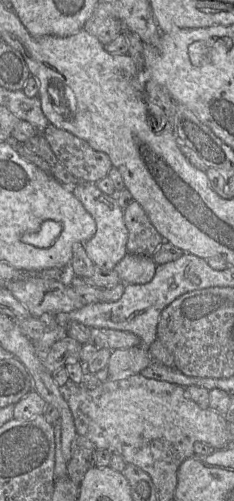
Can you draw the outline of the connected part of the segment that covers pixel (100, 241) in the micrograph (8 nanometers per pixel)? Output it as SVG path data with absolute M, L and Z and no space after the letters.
M79 181L68 188L92 216L96 224L95 234L84 244L87 256L96 267L102 270L113 270L117 263L127 254L128 229L124 222L124 211L114 197L103 193L95 183Z

